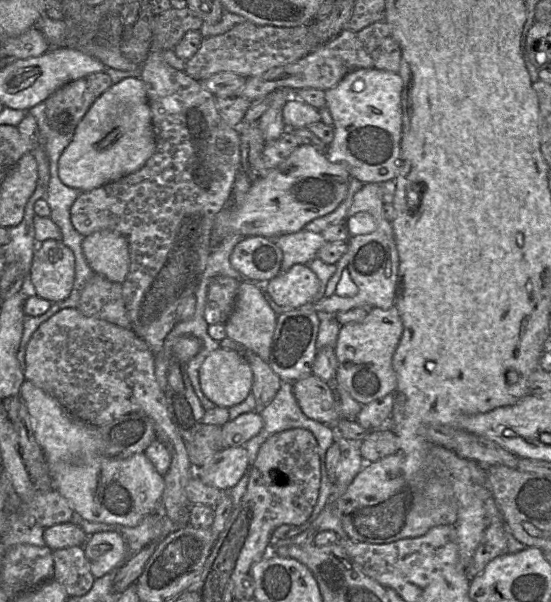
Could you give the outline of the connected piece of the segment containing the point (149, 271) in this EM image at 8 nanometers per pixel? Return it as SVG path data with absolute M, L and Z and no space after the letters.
M149 52L149 56L141 65L140 76L146 86L152 114L152 124L156 141L154 154L138 171L91 191L81 193L72 205L70 211L71 222L75 230L83 237L98 231L109 230L117 232L127 239L129 245L129 267L127 276L121 283L123 298L131 322L131 331L147 343L154 355L162 350L167 335L175 325L179 322L184 322L178 317L178 308L184 299L190 295L195 295L195 291L201 281L200 279L202 278L208 258L211 254L211 230L216 214L222 207L226 206L231 199L235 178L241 169L240 133L222 119L216 105L216 97L204 87L202 82L189 76L185 70L180 71L168 65L162 59L161 53L162 52Z

